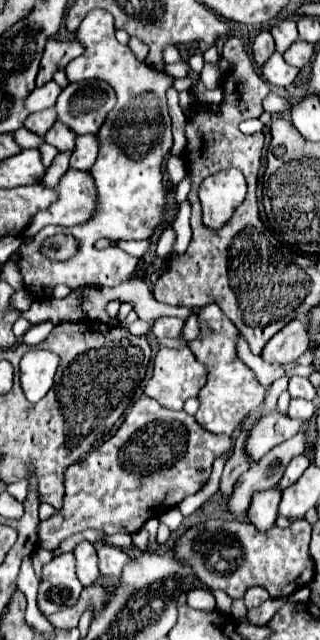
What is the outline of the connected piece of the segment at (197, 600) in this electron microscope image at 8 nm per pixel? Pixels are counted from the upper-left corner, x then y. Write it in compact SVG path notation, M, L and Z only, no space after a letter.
M194 587L188 591L188 605L194 609L204 609L204 611L212 611L214 609L214 595L204 589L204 587Z

